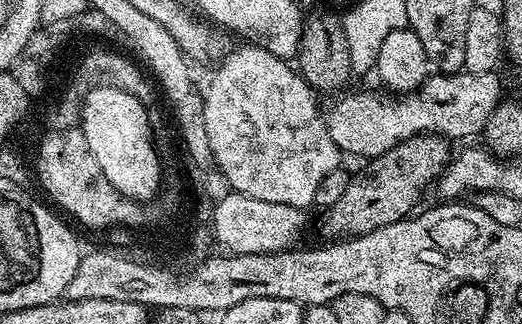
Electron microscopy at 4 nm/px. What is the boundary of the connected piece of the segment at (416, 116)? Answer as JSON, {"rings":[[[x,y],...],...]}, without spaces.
{"rings":[[[434,71],[415,92],[395,95],[389,91],[377,93],[374,89],[362,89],[359,93],[346,91],[330,110],[325,110],[326,126],[339,151],[361,159],[384,155],[384,151],[401,141],[419,137],[422,133],[436,133],[447,139],[474,137],[477,133],[479,136],[504,97],[498,76],[497,72]]]}

